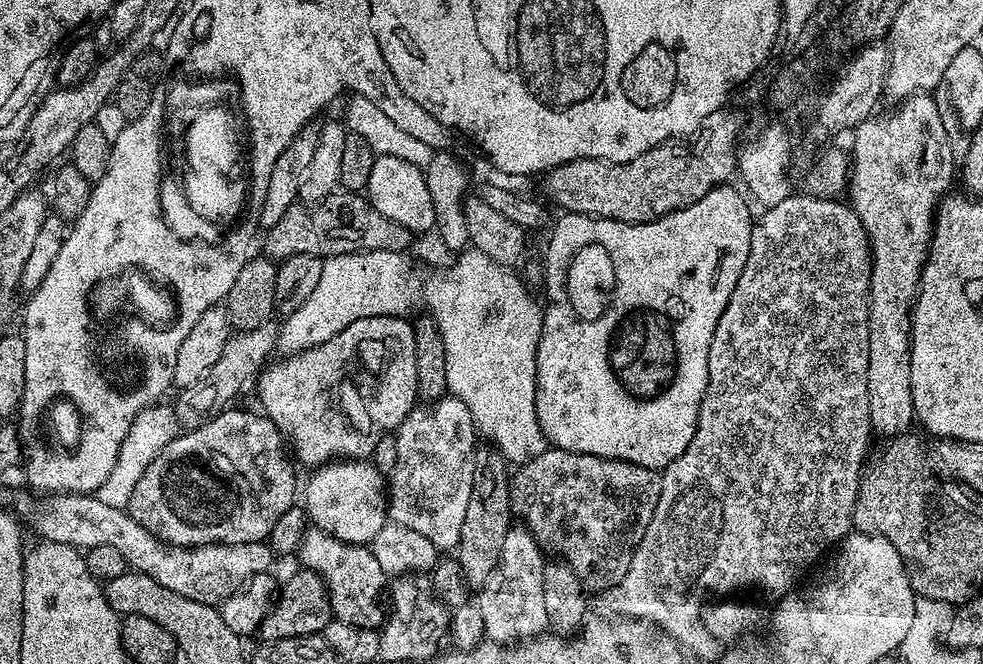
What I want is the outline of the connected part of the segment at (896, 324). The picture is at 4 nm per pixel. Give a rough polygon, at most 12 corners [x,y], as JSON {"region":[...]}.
{"region":[[935,95],[856,125],[870,422],[907,433],[912,308],[958,164]]}

